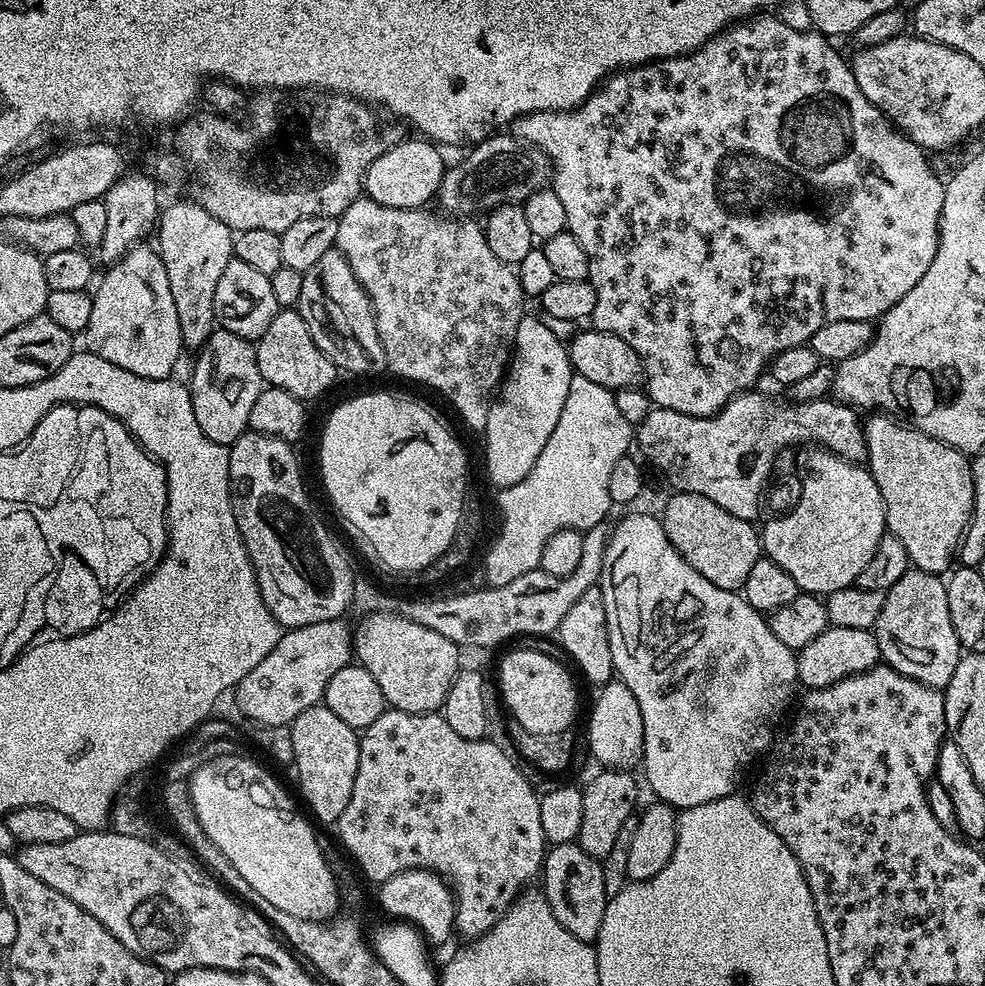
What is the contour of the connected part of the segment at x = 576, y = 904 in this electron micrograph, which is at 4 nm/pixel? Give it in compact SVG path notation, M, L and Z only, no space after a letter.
M578 842L554 844L544 853L543 880L542 891L550 910L554 910L554 918L558 918L558 922L562 922L562 926L566 926L574 938L595 941L609 898L603 863L597 857L586 854Z

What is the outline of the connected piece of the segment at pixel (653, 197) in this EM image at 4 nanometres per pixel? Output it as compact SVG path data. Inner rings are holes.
M753 14L743 20L728 25L724 31L710 37L702 47L688 53L687 56L671 56L665 60L650 60L646 64L638 64L635 68L623 69L603 81L592 93L590 93L577 108L571 108L565 112L530 112L525 116L519 116L510 125L511 135L517 140L523 140L525 144L542 150L546 158L552 164L552 179L550 188L556 192L559 201L562 202L565 211L567 231L576 235L578 242L582 242L582 250L586 250L586 262L590 262L590 274L588 281L594 286L596 301L590 317L591 327L600 332L618 334L622 342L634 346L638 358L644 363L644 380L646 391L653 405L666 410L678 410L678 414L690 414L691 416L713 416L721 412L735 396L741 392L747 392L757 387L756 379L765 375L766 369L771 365L772 359L782 350L790 350L790 346L808 344L815 332L817 332L827 320L838 322L839 320L870 320L879 321L884 313L898 302L912 287L918 286L918 281L926 270L930 270L930 262L934 262L934 254L938 250L940 241L940 215L942 214L942 202L944 201L945 181L936 177L934 169L928 165L925 149L913 140L909 140L903 132L897 130L892 121L884 113L878 111L866 95L862 94L858 82L852 73L852 65L847 59L840 57L840 52L835 48L829 37L821 32L811 30L803 32L786 26L776 14Z

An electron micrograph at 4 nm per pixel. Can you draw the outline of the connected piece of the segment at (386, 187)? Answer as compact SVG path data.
M427 138L415 139L389 143L384 152L370 162L362 185L363 195L367 199L395 208L424 208L427 200L439 193L446 171L444 156L440 153L443 151Z

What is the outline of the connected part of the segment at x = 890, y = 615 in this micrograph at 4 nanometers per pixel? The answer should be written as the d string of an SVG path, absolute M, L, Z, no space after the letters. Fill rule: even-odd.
M909 567L908 572L884 593L882 614L878 614L874 631L881 661L898 670L898 674L941 690L954 678L954 666L958 666L962 649L950 623L946 586L937 573Z

